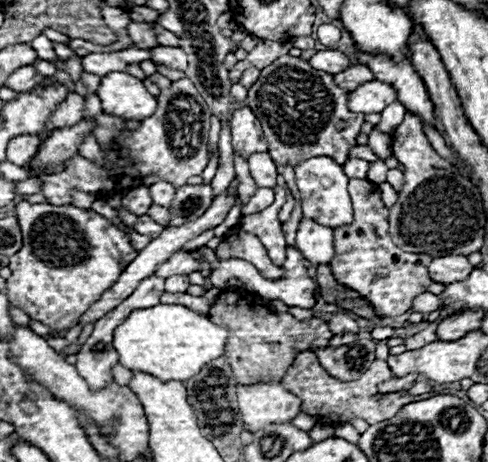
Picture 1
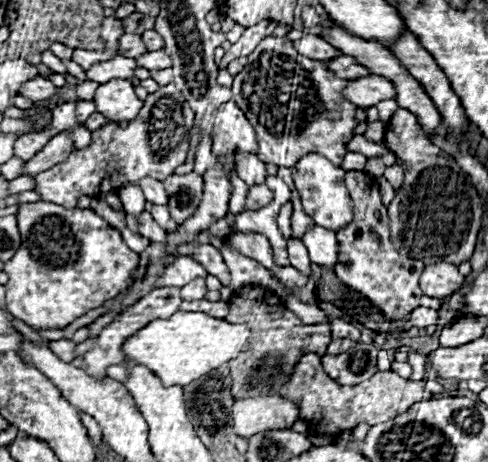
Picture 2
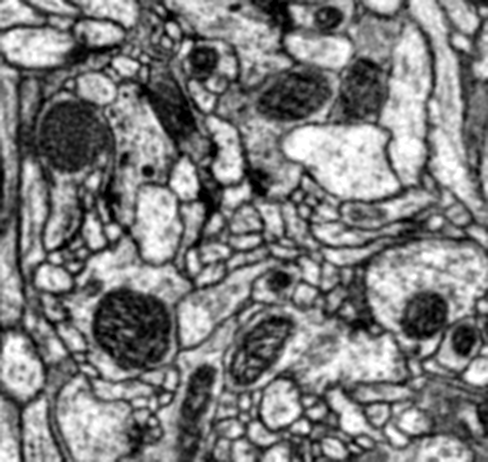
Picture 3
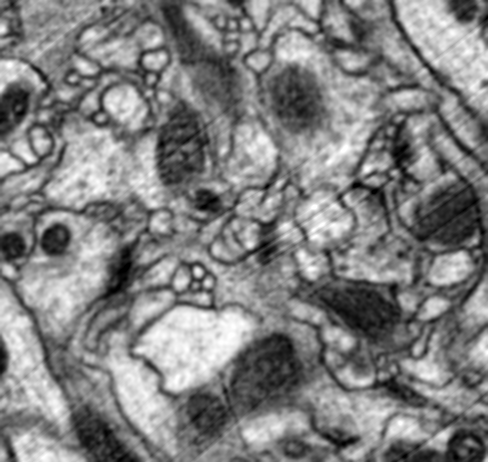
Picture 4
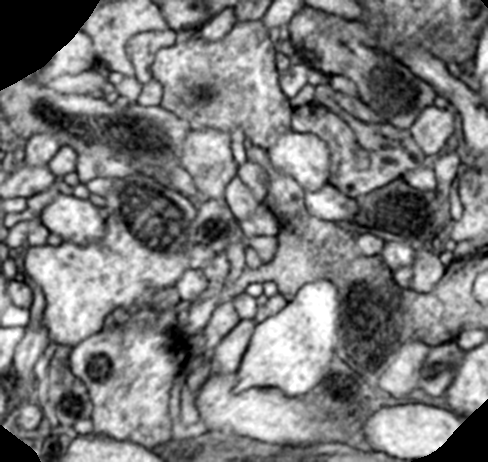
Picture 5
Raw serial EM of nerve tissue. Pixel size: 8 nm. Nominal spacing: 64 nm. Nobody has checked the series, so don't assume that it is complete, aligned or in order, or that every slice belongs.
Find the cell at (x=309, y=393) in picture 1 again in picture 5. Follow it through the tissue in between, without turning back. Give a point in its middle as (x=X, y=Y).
(x=441, y=315)

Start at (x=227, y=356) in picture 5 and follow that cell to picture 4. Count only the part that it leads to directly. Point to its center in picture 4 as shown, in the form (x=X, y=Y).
(x=145, y=307)

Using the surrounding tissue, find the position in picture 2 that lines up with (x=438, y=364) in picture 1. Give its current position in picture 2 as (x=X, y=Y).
(x=442, y=367)

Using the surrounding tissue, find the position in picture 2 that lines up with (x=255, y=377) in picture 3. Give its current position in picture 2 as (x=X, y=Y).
(x=153, y=112)

